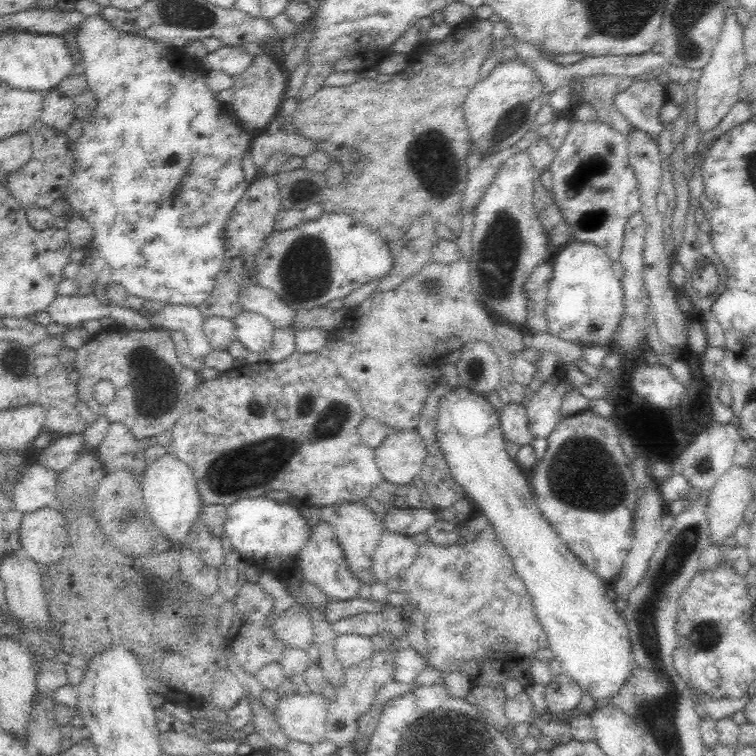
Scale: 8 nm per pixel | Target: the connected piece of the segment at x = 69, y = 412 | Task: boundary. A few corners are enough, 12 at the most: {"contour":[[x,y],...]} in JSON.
{"contour":[[57,355],[38,356],[43,430],[81,433],[94,418]]}

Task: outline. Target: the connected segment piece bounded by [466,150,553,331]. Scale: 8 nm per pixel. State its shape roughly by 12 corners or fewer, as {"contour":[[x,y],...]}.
{"contour":[[510,155],[475,207],[472,292],[526,330],[524,284],[552,258],[536,169]]}

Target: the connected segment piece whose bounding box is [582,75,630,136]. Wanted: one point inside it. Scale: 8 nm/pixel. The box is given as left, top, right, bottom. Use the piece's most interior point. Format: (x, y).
(600, 90)

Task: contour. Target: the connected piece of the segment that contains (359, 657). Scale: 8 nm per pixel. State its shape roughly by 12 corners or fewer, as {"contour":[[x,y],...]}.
{"contour":[[337,635],[335,656],[344,668],[371,658],[379,640]]}

